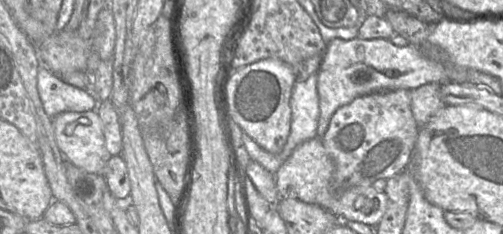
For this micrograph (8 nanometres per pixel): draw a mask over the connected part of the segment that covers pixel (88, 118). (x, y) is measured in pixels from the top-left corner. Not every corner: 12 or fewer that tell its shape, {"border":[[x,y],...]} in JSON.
{"border":[[96,111],[62,112],[53,130],[64,159],[102,174],[109,155]]}

